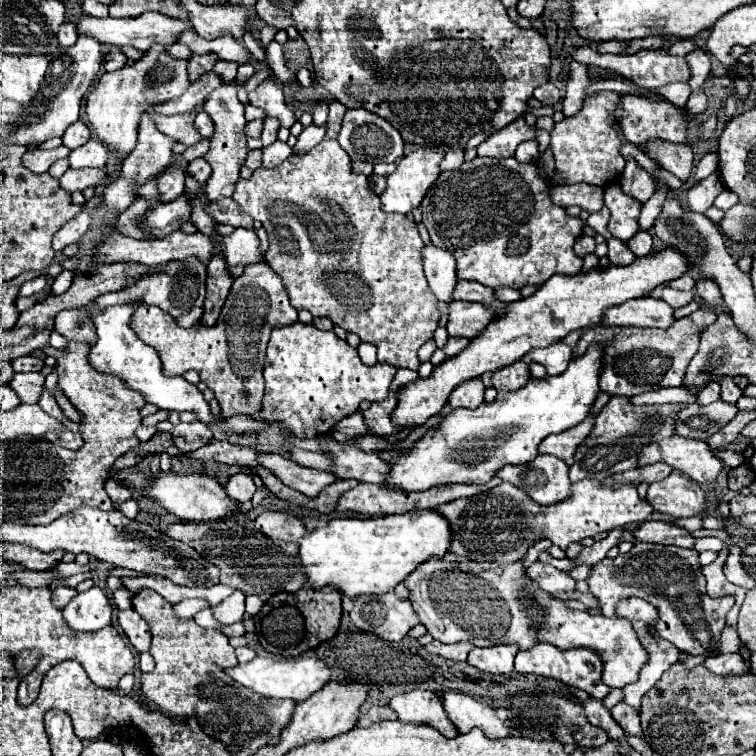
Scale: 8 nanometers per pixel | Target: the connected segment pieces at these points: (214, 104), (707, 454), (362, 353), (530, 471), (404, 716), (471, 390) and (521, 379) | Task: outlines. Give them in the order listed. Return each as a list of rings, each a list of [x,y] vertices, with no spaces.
[[[223,83],[217,87],[217,91],[213,91],[209,95],[209,99],[203,105],[203,111],[213,119],[215,123],[215,133],[211,137],[211,149],[205,155],[205,161],[209,161],[209,165],[213,167],[213,175],[209,177],[209,181],[205,183],[205,195],[211,201],[217,201],[221,197],[231,197],[235,191],[235,183],[239,179],[239,169],[245,161],[247,155],[247,135],[245,135],[245,117],[243,117],[243,105],[237,99],[237,91],[239,85],[237,83]]]
[[[667,437],[653,443],[647,443],[639,451],[639,465],[651,465],[663,461],[673,469],[689,475],[697,483],[711,483],[719,475],[723,463],[713,455],[705,441],[685,439],[685,437]]]
[[[361,343],[361,345],[359,345],[359,349],[357,349],[357,353],[359,353],[359,357],[361,357],[361,361],[363,361],[365,365],[369,365],[369,367],[377,365],[377,357],[375,357],[375,345]]]
[[[537,455],[529,465],[505,465],[501,469],[497,469],[495,477],[509,481],[513,485],[517,485],[519,489],[525,489],[525,493],[529,493],[529,497],[541,505],[549,505],[549,503],[559,503],[563,499],[569,497],[571,493],[571,481],[567,477],[569,467],[553,455]]]
[[[415,689],[395,695],[389,701],[389,707],[399,715],[399,721],[403,723],[425,723],[445,737],[457,737],[457,729],[453,729],[453,723],[443,709],[443,701],[433,691]]]
[[[469,379],[465,383],[461,383],[451,395],[449,395],[449,407],[451,409],[475,409],[477,405],[483,403],[483,393],[485,393],[485,385],[481,379]]]
[[[515,361],[513,365],[507,365],[493,373],[493,387],[497,391],[515,391],[527,385],[531,379],[529,365],[525,361]]]

